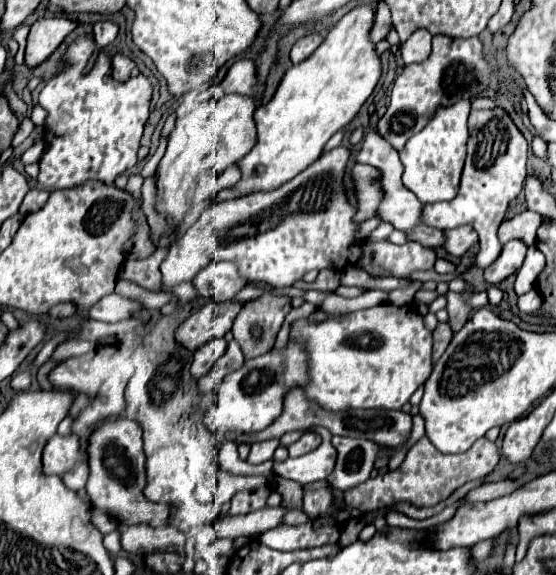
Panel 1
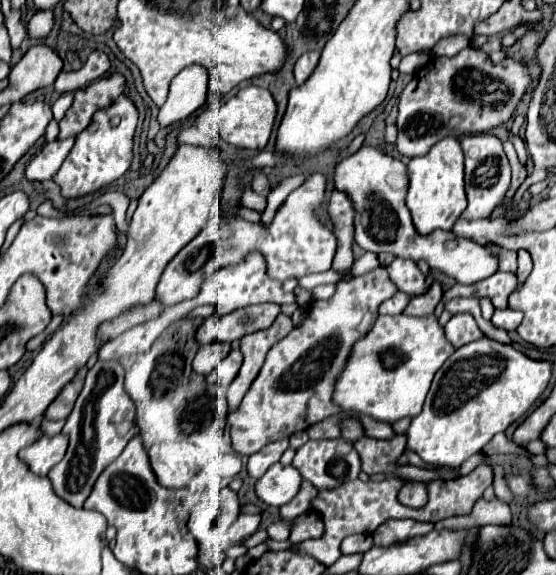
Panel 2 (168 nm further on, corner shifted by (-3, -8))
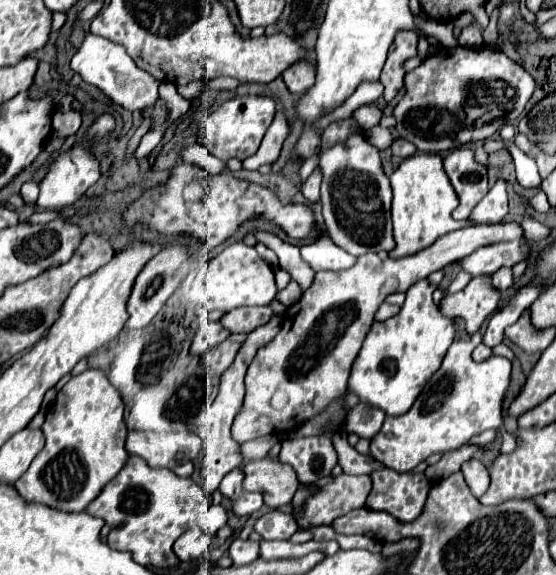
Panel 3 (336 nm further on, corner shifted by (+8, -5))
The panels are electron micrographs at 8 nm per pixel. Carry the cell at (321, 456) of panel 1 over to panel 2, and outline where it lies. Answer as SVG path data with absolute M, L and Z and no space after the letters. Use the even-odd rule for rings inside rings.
M278 462L270 466L260 480L256 480L254 490L260 502L264 502L266 506L278 508L296 496L300 482L302 482L302 476L294 466L282 466Z

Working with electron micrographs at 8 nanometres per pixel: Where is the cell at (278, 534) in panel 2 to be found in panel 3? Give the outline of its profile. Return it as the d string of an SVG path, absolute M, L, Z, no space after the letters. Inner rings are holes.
M267 511L255 521L255 531L263 539L289 539L297 529L295 517L283 511Z

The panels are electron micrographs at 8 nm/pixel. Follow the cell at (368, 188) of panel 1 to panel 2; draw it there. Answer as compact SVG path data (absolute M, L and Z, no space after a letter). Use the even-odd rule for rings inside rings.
M334 190L328 200L328 216L334 226L336 238L338 238L338 252L334 258L332 268L334 270L348 270L354 262L352 258L352 220L354 220L354 208L352 202L344 192Z

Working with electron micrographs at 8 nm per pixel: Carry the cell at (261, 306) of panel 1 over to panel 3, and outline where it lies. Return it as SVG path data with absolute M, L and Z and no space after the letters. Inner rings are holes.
M275 315L275 317L269 319L269 323L257 327L255 331L251 331L251 333L247 335L247 339L243 341L241 349L237 351L237 357L235 357L233 365L221 375L219 395L217 395L217 399L213 401L211 409L207 411L207 415L209 415L209 419L211 419L211 427L209 427L211 433L207 433L207 435L203 437L201 475L203 475L203 489L205 489L207 493L213 493L213 491L219 487L221 479L225 477L225 473L229 473L229 469L239 467L239 465L243 463L243 461L241 461L241 453L235 453L235 441L231 439L231 423L233 423L233 419L235 419L235 415L237 415L237 409L241 409L241 401L243 401L243 395L245 395L243 377L245 377L245 371L247 371L251 359L255 357L257 349L263 347L265 343L269 343L269 341L279 333L279 329L281 329L281 317ZM231 441L233 441L233 445L231 445ZM231 447L233 447L233 453L231 453Z

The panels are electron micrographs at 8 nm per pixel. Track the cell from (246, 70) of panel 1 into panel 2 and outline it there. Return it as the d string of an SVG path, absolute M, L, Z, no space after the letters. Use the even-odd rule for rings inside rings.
M246 86L220 108L220 138L236 148L262 150L262 148L266 148L266 144L270 140L276 112L278 112L278 106L266 88Z

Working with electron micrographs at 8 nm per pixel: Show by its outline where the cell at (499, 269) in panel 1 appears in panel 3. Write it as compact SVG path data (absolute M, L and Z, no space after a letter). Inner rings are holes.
M479 275L473 277L465 289L461 289L455 295L447 295L439 303L439 311L450 317L463 317L469 329L469 335L473 335L487 317L497 309L501 301L501 291L493 287L491 275Z

